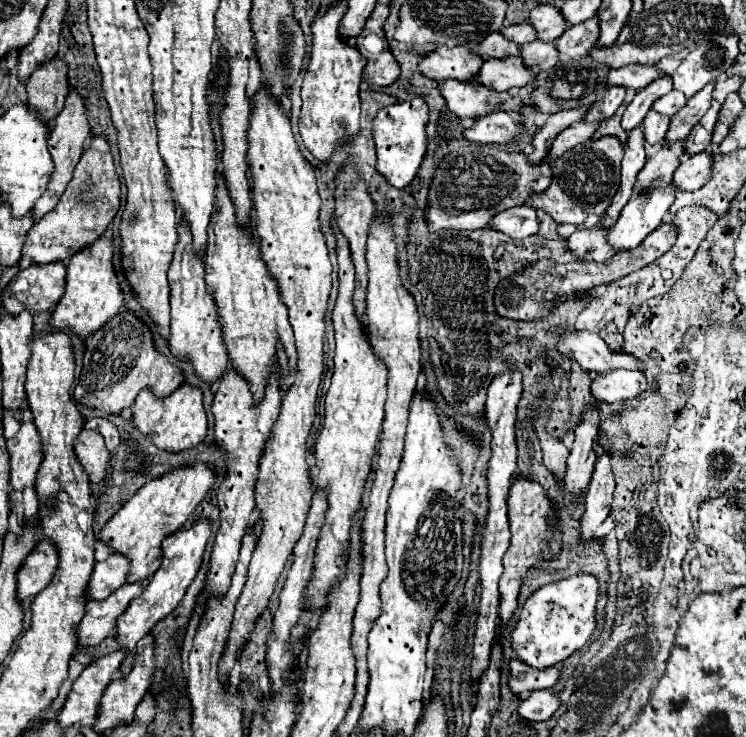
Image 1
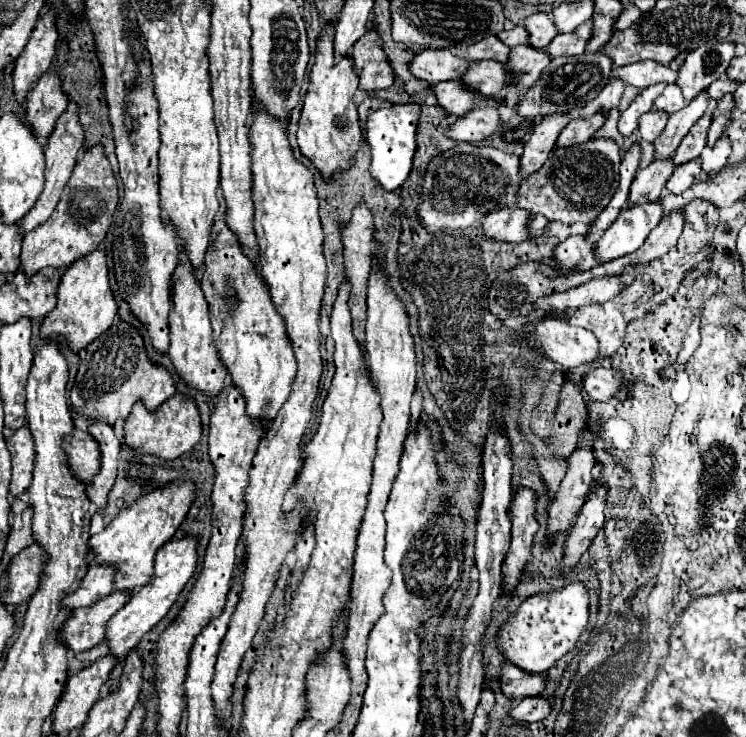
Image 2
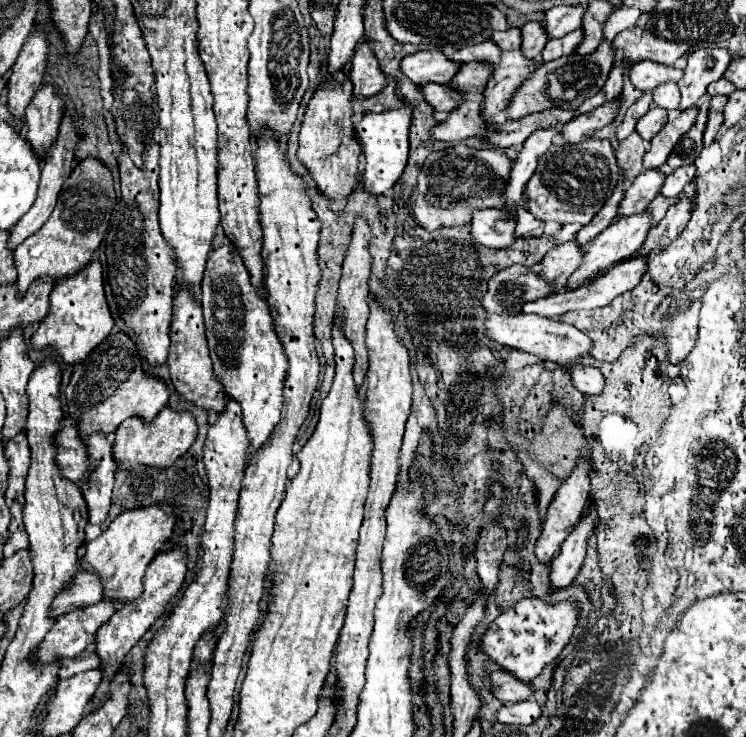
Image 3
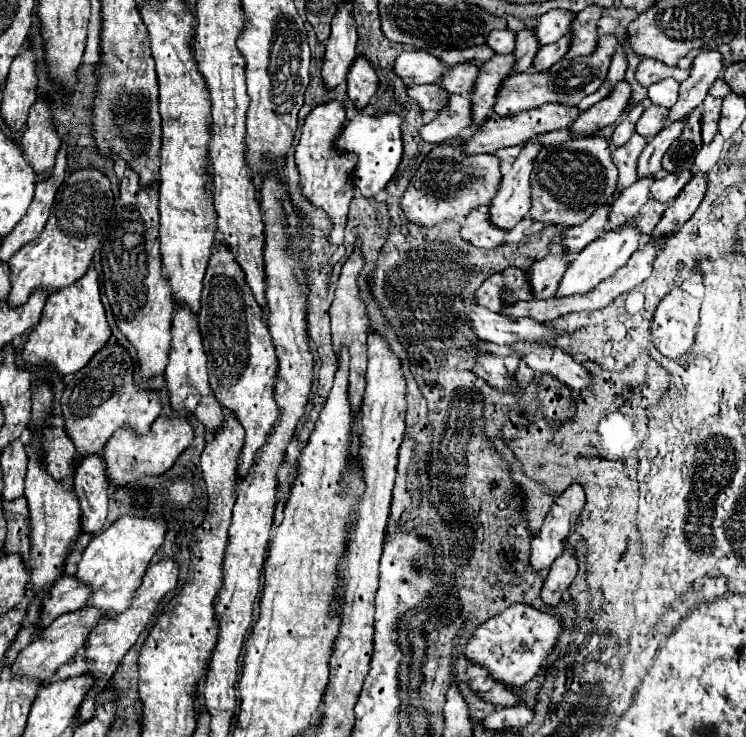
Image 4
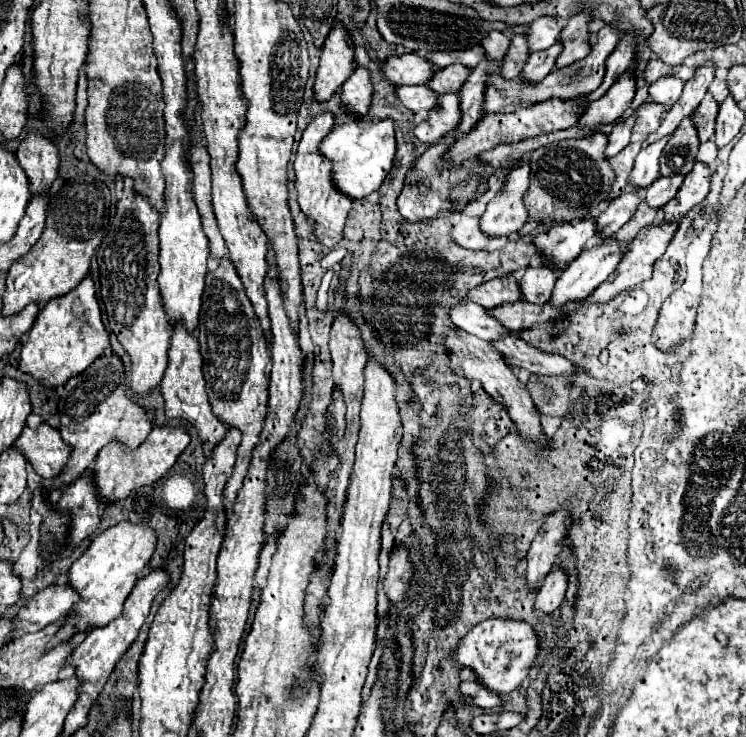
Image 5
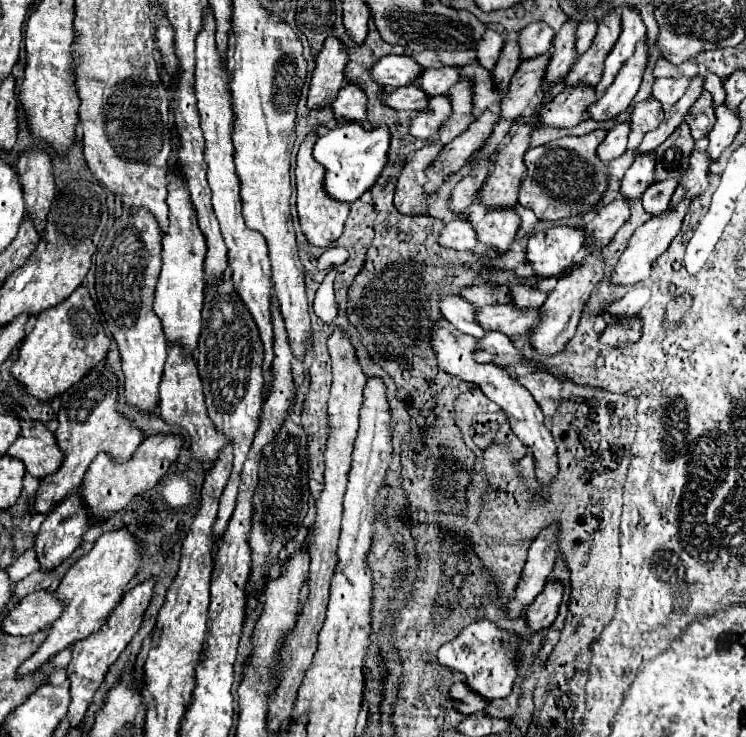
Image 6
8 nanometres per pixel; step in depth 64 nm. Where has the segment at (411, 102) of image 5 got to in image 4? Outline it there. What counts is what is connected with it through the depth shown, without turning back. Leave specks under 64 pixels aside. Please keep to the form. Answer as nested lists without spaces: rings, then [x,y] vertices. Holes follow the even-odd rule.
[[[438,84],[410,86],[406,92],[408,92],[408,98],[414,100],[420,106],[420,110],[434,110],[434,112],[438,112],[440,108],[446,106],[446,98],[448,98],[448,94]]]

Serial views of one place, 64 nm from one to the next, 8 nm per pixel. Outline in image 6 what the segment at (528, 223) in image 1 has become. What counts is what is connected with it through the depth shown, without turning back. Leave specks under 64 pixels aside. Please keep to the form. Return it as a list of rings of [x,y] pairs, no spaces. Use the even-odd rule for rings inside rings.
[[[450,220],[442,228],[442,232],[438,236],[438,244],[444,246],[444,248],[452,248],[452,250],[474,252],[478,240],[476,240],[476,234],[474,234],[474,228],[472,228],[470,222]]]

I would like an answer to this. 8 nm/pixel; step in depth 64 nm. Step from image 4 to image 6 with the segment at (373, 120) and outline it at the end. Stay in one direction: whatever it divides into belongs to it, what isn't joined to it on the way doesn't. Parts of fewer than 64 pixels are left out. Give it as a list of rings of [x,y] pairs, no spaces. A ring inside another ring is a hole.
[[[340,124],[328,130],[324,136],[320,134],[314,144],[314,160],[326,168],[324,188],[332,200],[352,204],[358,200],[380,176],[386,166],[386,154],[390,146],[390,132],[386,126],[366,128],[358,124]]]

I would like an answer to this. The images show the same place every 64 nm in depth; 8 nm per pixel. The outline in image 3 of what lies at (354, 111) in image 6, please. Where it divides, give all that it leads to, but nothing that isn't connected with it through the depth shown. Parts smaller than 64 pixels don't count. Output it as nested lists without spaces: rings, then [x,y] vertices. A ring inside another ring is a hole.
[[[366,42],[356,48],[350,66],[350,80],[354,84],[354,98],[370,98],[386,86],[386,76],[378,68],[378,60]]]

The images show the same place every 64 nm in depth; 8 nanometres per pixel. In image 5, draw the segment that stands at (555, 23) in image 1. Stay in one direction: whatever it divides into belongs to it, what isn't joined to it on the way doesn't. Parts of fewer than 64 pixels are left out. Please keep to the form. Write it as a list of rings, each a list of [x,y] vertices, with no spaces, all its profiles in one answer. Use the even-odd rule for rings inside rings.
[[[516,34],[510,40],[510,48],[502,60],[502,68],[500,68],[500,76],[506,76],[506,80],[518,78],[526,60],[528,60],[530,52],[526,46],[526,36],[524,34]]]

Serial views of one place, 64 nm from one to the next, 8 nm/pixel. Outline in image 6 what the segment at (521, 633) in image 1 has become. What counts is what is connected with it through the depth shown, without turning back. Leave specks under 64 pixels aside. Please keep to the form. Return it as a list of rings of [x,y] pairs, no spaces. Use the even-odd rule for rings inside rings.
[[[480,620],[480,622],[466,626],[454,640],[444,644],[438,650],[436,658],[438,658],[440,666],[446,666],[454,672],[464,674],[466,686],[474,694],[478,694],[490,702],[496,698],[506,698],[510,694],[510,688],[514,684],[514,678],[516,678],[516,664],[520,658],[516,652],[518,642],[520,640],[514,634],[498,630],[488,620]]]

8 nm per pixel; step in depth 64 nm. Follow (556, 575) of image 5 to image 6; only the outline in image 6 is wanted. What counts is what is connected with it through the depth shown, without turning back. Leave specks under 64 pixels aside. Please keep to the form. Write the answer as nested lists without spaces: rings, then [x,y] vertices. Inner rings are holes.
[[[548,582],[544,586],[542,594],[538,594],[536,600],[526,608],[526,622],[528,622],[530,630],[538,632],[538,630],[552,626],[552,622],[558,616],[562,590],[564,590],[564,586],[560,582]]]

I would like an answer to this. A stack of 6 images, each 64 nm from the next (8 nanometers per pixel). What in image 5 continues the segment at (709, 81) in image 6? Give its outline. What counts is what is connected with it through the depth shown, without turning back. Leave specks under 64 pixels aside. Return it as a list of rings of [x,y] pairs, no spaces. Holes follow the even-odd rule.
[[[714,78],[714,82],[710,84],[708,90],[712,92],[712,96],[714,96],[714,100],[716,100],[718,104],[728,96],[728,86],[726,86],[726,82],[724,82],[724,80],[718,80],[718,78]]]

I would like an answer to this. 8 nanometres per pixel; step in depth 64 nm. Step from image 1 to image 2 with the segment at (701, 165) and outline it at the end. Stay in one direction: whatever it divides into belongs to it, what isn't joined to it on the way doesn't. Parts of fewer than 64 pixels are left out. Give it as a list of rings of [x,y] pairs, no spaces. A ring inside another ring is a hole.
[[[690,160],[686,164],[680,164],[674,168],[668,184],[666,184],[666,190],[670,194],[682,194],[684,190],[692,188],[692,184],[700,178],[700,162],[698,160]]]

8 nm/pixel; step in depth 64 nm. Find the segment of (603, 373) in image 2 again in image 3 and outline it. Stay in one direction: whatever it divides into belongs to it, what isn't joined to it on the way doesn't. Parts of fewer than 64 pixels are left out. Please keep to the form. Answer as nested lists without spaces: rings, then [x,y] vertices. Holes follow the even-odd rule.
[[[580,362],[566,364],[562,368],[570,374],[570,380],[572,380],[574,388],[580,390],[582,394],[600,394],[602,392],[602,388],[604,388],[604,376],[602,376],[602,372],[598,368],[584,366]]]

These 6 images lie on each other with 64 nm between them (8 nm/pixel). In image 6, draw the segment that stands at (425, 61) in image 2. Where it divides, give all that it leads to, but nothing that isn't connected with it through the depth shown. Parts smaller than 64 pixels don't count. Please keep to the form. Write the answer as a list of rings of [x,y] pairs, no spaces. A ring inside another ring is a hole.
[[[382,56],[378,62],[372,64],[370,76],[376,84],[388,88],[400,88],[414,82],[422,72],[410,56]]]

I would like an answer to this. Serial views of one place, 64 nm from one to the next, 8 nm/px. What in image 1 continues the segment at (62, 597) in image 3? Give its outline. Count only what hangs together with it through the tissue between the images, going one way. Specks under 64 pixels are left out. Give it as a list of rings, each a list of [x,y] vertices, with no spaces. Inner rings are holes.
[[[110,554],[104,562],[98,562],[94,566],[90,584],[86,586],[86,598],[88,600],[108,598],[116,588],[126,584],[126,574],[128,574],[128,560],[124,556]]]

